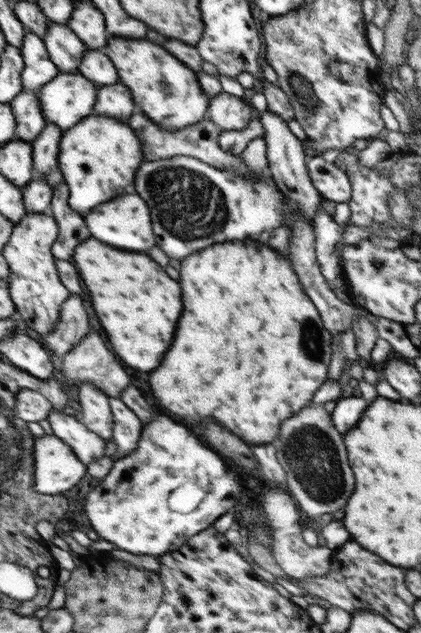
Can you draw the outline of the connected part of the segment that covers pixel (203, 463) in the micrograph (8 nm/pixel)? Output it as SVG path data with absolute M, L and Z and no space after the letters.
M161 415L155 417L151 425L144 425L137 450L115 461L100 484L88 493L84 510L95 531L115 547L135 555L162 556L179 549L199 532L213 527L221 516L233 511L242 501L241 493L241 483L237 481L237 475L229 471L223 457L207 449L187 427Z

